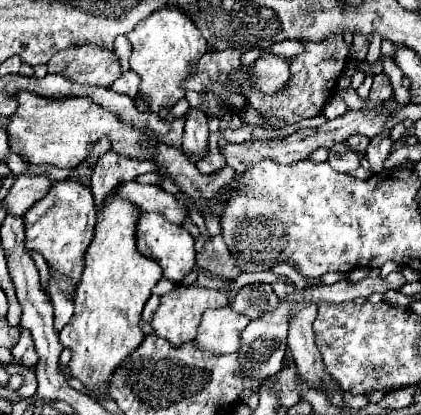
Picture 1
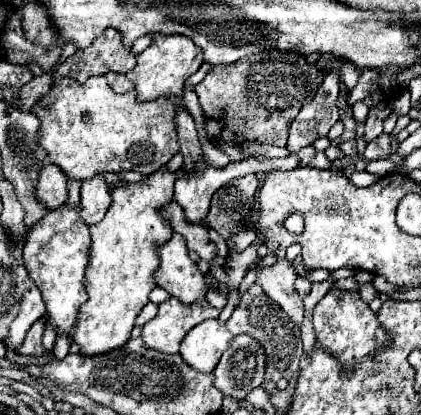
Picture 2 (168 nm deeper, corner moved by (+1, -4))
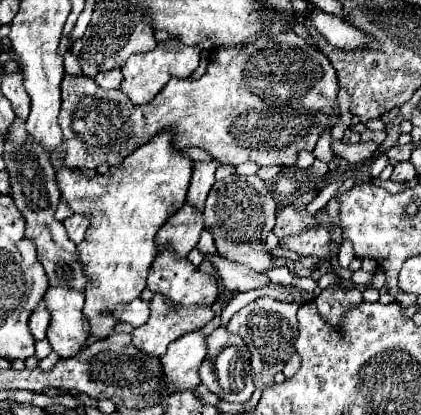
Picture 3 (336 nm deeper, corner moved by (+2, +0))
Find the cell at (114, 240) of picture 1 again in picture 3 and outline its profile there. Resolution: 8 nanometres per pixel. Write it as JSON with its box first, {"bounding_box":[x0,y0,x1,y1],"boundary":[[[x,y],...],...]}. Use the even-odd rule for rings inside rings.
{"bounding_box":[56,131,192,339],"boundary":[[[162,131],[152,139],[152,143],[146,143],[138,149],[138,155],[130,155],[124,159],[122,165],[112,167],[108,175],[96,175],[88,179],[84,173],[70,169],[66,165],[56,169],[56,183],[62,193],[62,199],[68,203],[68,207],[76,213],[90,213],[92,223],[78,245],[80,263],[84,267],[84,275],[88,277],[86,287],[86,305],[82,313],[86,315],[90,323],[90,335],[98,339],[106,339],[114,333],[114,327],[120,323],[112,309],[118,305],[128,305],[130,301],[138,299],[142,289],[146,287],[146,275],[152,259],[156,257],[156,233],[164,225],[164,221],[170,217],[170,213],[186,201],[186,191],[190,183],[192,173],[192,161],[184,157],[180,151],[172,151],[172,135],[168,131]]]}

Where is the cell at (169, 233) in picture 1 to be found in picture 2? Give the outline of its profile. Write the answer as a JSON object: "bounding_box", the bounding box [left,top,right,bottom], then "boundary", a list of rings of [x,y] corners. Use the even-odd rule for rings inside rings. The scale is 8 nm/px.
{"bounding_box":[155,233,209,303],"boundary":[[[173,233],[173,237],[159,247],[159,259],[161,263],[155,271],[155,283],[159,287],[185,303],[205,299],[209,287],[203,273],[189,259],[185,239],[179,233]]]}

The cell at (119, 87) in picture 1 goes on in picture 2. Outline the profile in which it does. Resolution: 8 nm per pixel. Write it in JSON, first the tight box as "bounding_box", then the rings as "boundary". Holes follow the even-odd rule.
{"bounding_box":[105,73,135,93],"boundary":[[[107,73],[105,79],[107,79],[109,87],[113,91],[117,91],[117,93],[125,93],[125,91],[133,91],[135,89],[135,85],[123,73]]]}

